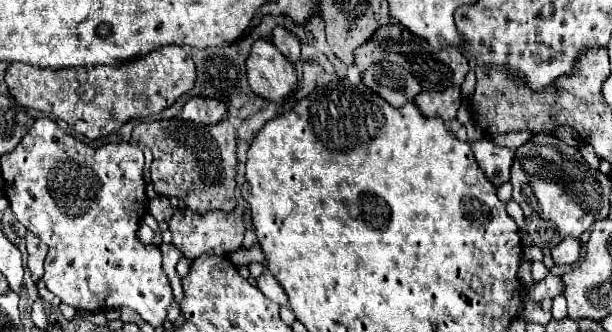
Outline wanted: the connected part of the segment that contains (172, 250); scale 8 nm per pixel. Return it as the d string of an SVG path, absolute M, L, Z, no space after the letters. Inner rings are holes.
M160 244L160 252L164 256L164 272L168 274L168 278L172 282L174 300L180 304L184 298L184 290L182 290L182 280L176 274L176 262L182 258L182 252L174 244Z

